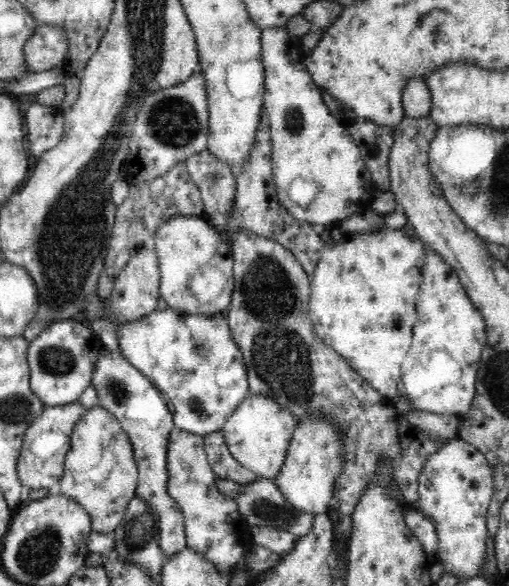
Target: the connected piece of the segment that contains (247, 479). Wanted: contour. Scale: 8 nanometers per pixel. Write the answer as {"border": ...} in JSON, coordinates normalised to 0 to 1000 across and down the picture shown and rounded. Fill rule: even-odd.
{"border":[[[436,734],[409,741],[401,746],[401,763],[409,778],[409,790],[422,805],[424,816],[434,819],[458,819],[472,828],[485,828],[505,812],[487,799],[481,799],[462,785],[454,775]]]}

